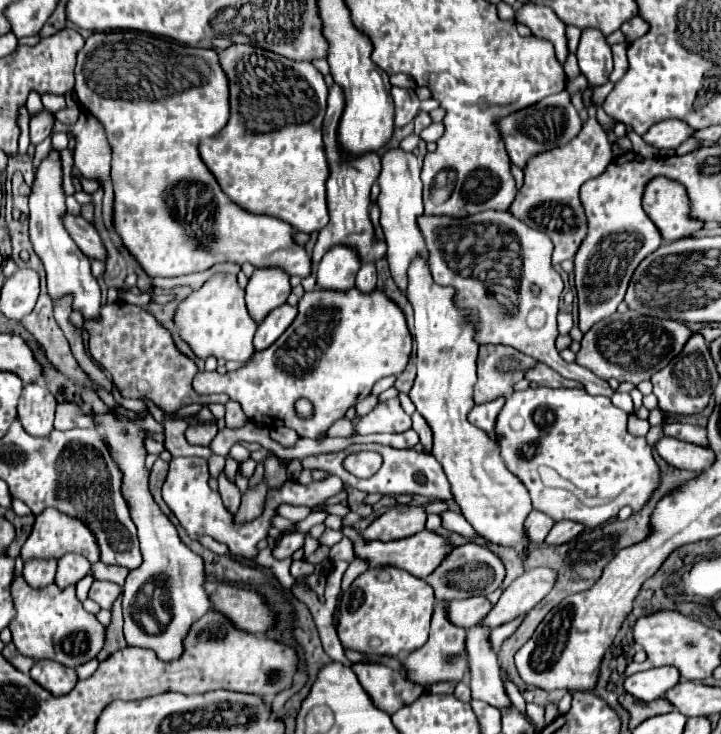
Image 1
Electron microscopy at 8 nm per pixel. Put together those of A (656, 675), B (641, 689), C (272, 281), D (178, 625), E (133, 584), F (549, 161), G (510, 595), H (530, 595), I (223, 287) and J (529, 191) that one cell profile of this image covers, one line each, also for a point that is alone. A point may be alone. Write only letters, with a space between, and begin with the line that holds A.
A B
C
D E
F J
G H
I

